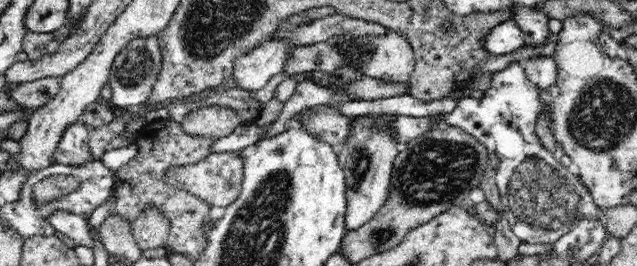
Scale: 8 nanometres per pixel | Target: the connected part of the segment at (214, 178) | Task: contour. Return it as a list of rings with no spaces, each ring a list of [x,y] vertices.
[[[235,152],[210,153],[204,160],[186,166],[174,166],[165,175],[165,181],[173,188],[190,192],[210,206],[228,206],[240,197],[244,179],[244,157]]]

